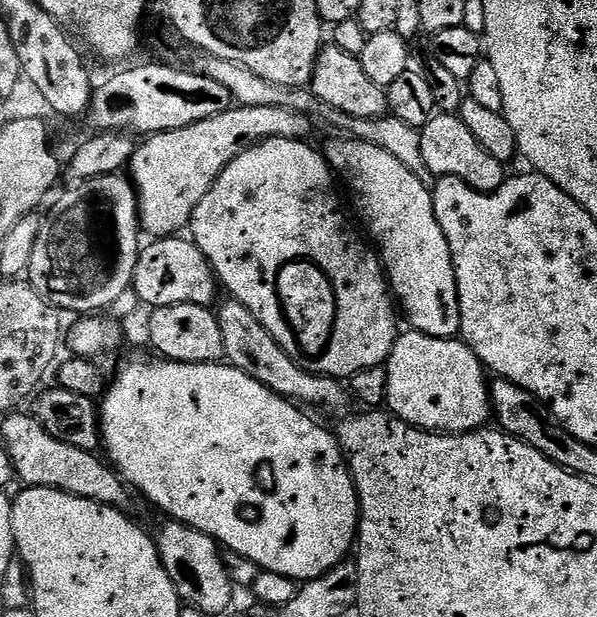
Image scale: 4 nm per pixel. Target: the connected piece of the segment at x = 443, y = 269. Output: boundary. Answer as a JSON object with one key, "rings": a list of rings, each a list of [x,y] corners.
{"rings":[[[353,138],[332,140],[322,155],[352,191],[352,200],[372,235],[371,243],[384,266],[388,287],[399,311],[415,331],[451,340],[460,336],[460,303],[456,271],[442,226],[435,217],[430,188],[389,151]]]}

